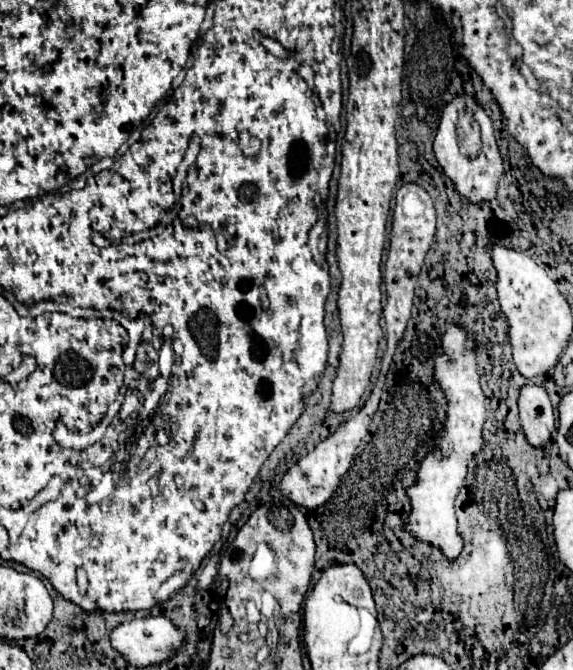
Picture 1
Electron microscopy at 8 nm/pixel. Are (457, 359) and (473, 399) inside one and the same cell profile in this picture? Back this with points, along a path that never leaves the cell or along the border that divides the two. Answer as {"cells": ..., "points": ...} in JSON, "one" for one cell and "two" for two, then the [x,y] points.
{"cells":"one","points":[[460,382]]}

